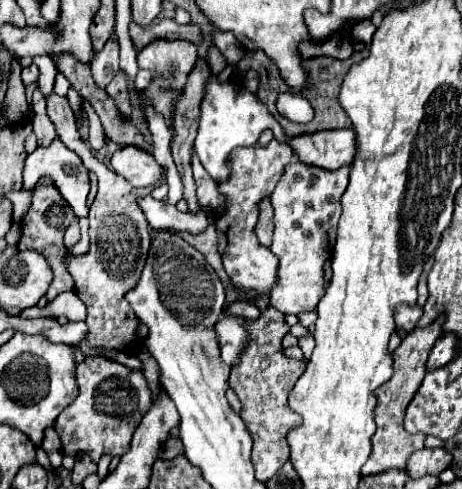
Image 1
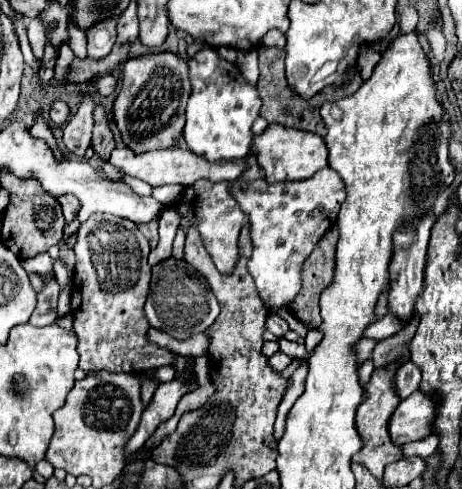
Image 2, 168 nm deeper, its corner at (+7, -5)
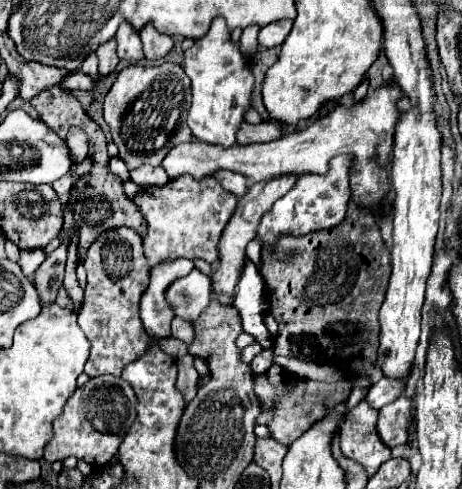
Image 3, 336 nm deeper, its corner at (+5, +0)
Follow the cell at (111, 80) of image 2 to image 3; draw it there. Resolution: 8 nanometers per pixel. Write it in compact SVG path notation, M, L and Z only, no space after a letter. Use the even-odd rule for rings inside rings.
M77 70L77 72L69 72L69 76L63 78L63 84L59 84L59 86L67 92L71 92L71 90L91 90L91 88L95 88L95 82L87 74Z

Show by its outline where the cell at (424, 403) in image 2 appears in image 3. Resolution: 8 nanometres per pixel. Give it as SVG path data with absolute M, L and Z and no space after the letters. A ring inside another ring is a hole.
M399 396L395 402L383 406L377 418L377 434L385 446L395 448L407 442L407 430L411 424L411 400Z

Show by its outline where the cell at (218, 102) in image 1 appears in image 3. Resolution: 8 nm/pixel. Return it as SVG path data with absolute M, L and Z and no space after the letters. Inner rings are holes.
M213 18L207 34L197 38L183 54L183 70L191 80L193 102L189 108L187 124L193 136L207 144L233 146L235 134L243 122L245 110L251 106L253 74L247 58L239 50L239 42L231 40L225 18Z

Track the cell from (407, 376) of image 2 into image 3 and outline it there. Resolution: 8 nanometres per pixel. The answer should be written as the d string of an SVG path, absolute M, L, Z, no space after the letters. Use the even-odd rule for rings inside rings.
M381 378L377 384L373 384L365 396L367 404L375 410L383 408L385 404L393 402L395 398L399 398L403 392L403 382L401 380L389 380L389 378Z

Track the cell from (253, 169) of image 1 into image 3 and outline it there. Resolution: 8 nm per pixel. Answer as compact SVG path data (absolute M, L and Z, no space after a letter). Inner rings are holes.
M179 176L171 178L163 186L143 186L139 190L143 190L143 194L139 194L139 198L133 198L133 202L147 222L147 232L141 238L151 268L163 262L173 262L177 258L201 258L209 264L217 262L217 242L235 212L237 196L225 192L211 176L203 180Z

